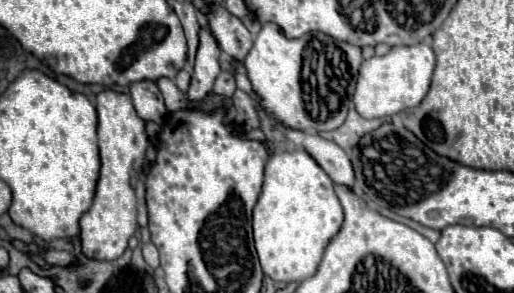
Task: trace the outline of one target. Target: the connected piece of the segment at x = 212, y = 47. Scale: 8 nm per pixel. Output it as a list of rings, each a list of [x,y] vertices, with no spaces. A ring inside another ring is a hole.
[[[202,28],[194,74],[192,74],[192,82],[188,88],[188,100],[198,102],[212,90],[212,84],[214,84],[216,76],[220,74],[218,56],[220,56],[218,42],[214,40],[214,36],[210,36],[210,32],[206,32],[206,28]]]

